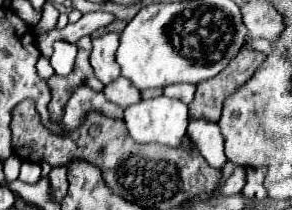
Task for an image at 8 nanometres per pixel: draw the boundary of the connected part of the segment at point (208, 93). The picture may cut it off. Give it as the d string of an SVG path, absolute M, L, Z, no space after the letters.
M242 48L218 76L196 86L196 96L188 106L190 114L202 116L202 120L218 122L226 96L232 96L238 88L242 88L242 84L246 84L246 80L250 80L256 68L264 62L264 58L266 56L262 52Z

